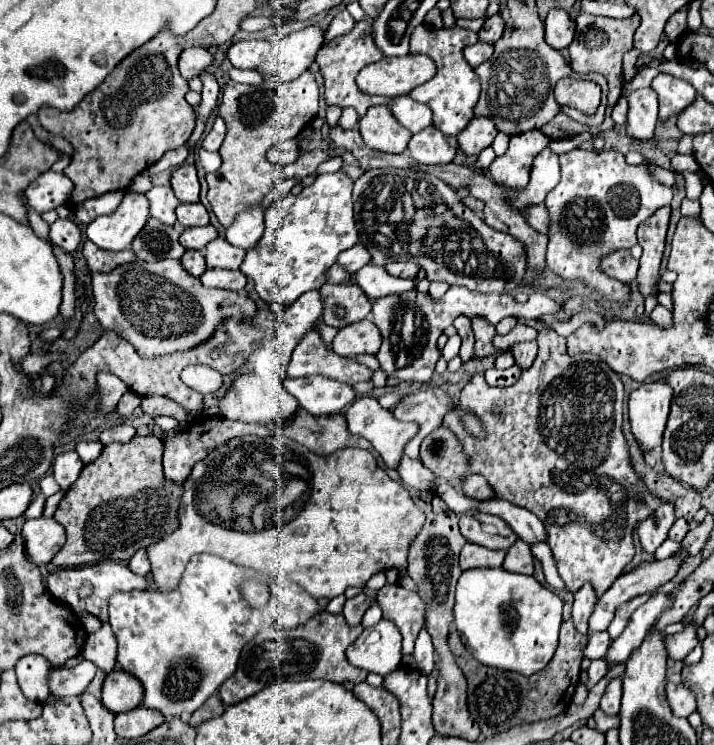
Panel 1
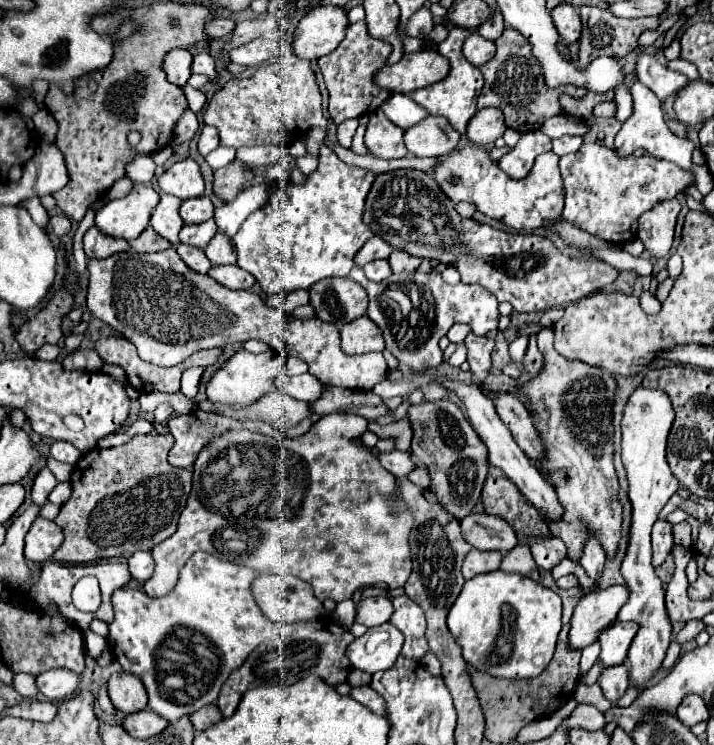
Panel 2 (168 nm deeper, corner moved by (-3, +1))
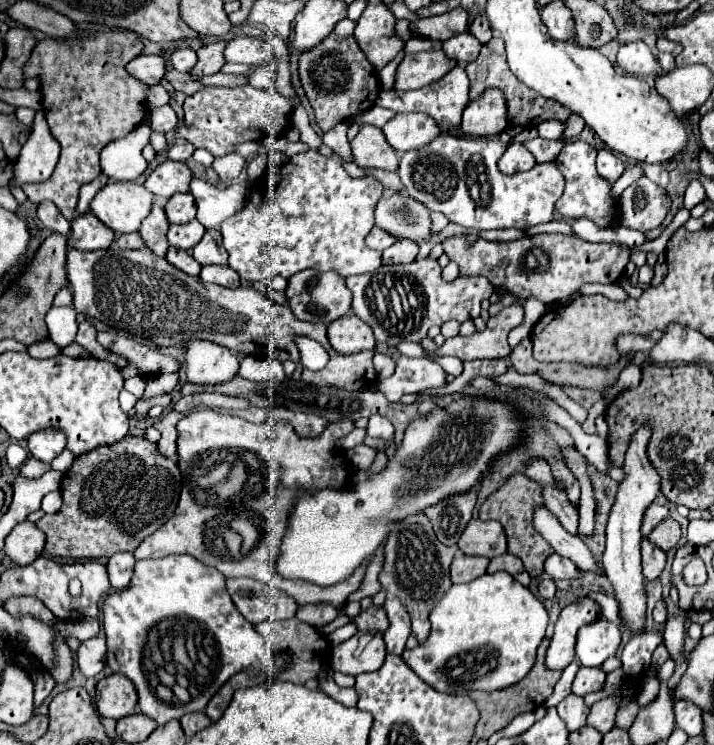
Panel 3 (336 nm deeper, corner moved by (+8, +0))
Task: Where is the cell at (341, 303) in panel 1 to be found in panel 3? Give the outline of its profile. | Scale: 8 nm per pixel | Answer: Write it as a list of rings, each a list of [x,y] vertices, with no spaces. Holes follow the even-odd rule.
[[[302,270],[300,274],[294,274],[292,278],[288,278],[288,286],[284,294],[294,316],[306,322],[330,324],[332,320],[338,320],[344,314],[348,314],[350,302],[352,302],[352,294],[346,288],[344,278],[340,278],[340,274],[332,274],[332,272],[320,274],[316,270]]]

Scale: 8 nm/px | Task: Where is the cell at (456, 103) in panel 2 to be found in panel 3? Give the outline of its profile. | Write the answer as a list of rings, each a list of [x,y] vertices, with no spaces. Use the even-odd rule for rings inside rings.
[[[462,66],[452,68],[452,72],[448,72],[444,78],[440,78],[438,82],[432,82],[420,90],[408,90],[408,92],[400,92],[400,90],[388,90],[388,92],[380,92],[380,98],[376,98],[376,104],[390,108],[394,112],[424,112],[430,114],[436,124],[440,126],[442,132],[450,132],[454,128],[460,126],[460,118],[462,118],[462,110],[468,104],[468,76],[464,72]]]

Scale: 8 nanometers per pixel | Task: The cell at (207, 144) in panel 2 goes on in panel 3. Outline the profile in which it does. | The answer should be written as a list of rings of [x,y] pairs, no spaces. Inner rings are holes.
[[[178,138],[168,150],[166,150],[166,156],[168,160],[180,160],[180,162],[186,162],[194,152],[194,146],[182,138]]]

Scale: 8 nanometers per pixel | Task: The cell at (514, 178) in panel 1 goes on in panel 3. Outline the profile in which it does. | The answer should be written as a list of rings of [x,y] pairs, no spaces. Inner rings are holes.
[[[520,142],[510,144],[508,150],[504,152],[504,156],[498,162],[500,172],[504,172],[504,174],[516,174],[516,172],[530,170],[534,164],[536,164],[534,156]]]

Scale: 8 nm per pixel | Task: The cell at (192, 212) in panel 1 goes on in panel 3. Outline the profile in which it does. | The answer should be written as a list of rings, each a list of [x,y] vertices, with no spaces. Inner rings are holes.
[[[186,192],[186,194],[174,194],[166,202],[164,210],[166,210],[166,216],[168,216],[168,220],[172,224],[186,224],[186,222],[190,222],[190,220],[196,218],[196,202],[194,202],[194,198],[192,198],[190,192]]]

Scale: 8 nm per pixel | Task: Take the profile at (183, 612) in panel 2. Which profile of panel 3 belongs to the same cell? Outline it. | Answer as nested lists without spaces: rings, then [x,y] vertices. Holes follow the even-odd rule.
[[[166,556],[160,560],[140,560],[136,562],[134,578],[130,586],[122,592],[114,592],[104,600],[104,632],[108,640],[108,666],[116,674],[128,676],[138,690],[138,710],[158,724],[166,724],[172,718],[182,718],[188,712],[200,712],[206,708],[210,698],[220,690],[220,686],[242,668],[250,666],[264,654],[264,638],[254,630],[254,626],[236,610],[234,602],[228,598],[226,578],[212,566],[204,566],[192,556]],[[176,640],[184,640],[184,650],[192,662],[192,672],[188,688],[192,690],[192,700],[184,706],[174,706],[168,702],[158,702],[154,694],[154,684],[148,672],[156,672],[156,664],[148,660],[144,650],[152,648],[174,648]]]

